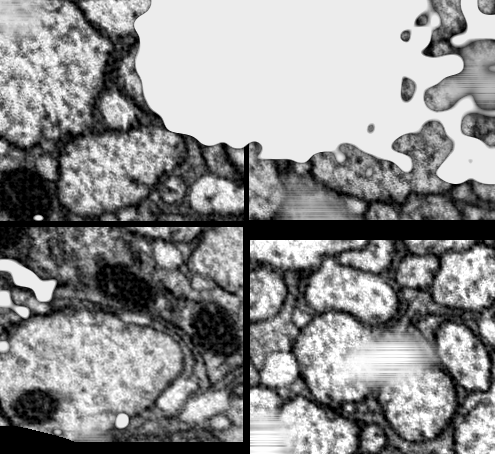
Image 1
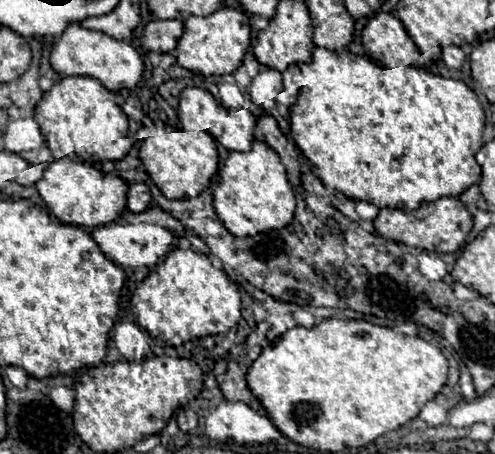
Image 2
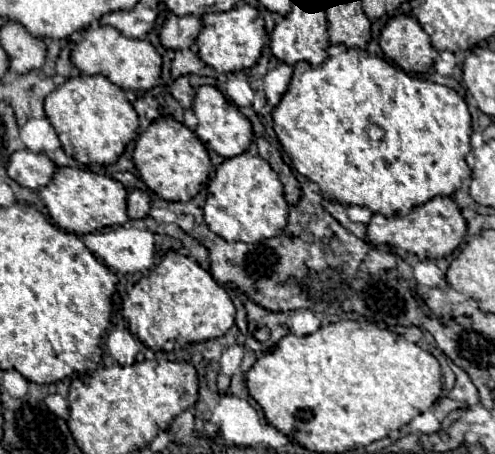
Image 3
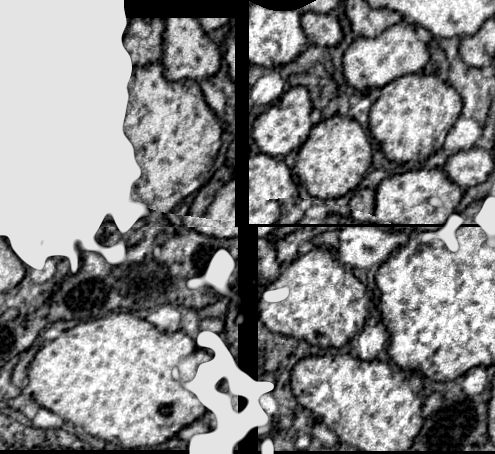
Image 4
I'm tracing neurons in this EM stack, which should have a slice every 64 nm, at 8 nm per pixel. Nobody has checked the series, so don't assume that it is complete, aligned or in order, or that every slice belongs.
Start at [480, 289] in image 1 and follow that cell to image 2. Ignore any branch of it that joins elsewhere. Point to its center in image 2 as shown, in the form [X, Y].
[215, 44]

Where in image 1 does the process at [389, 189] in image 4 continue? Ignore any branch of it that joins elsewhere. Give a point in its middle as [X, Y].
[312, 434]

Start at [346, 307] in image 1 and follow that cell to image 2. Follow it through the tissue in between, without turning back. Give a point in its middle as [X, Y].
[79, 52]

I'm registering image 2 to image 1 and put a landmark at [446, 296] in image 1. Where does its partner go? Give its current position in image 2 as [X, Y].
[187, 60]

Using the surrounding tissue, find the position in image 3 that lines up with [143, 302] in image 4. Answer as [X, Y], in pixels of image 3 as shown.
[329, 308]

